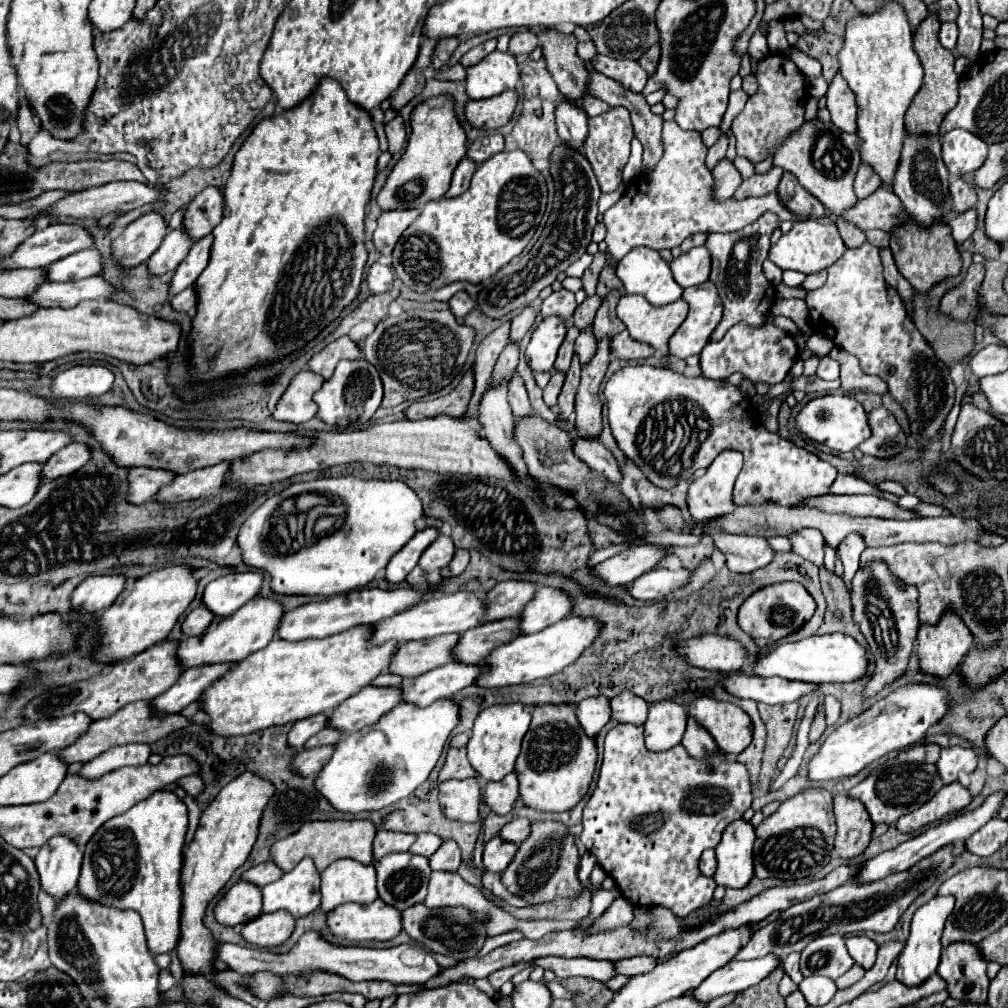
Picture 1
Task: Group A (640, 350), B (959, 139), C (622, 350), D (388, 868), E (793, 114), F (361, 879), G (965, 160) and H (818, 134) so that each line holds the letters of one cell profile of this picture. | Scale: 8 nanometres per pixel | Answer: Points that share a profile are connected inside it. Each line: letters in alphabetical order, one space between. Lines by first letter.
A C
B G
D
E
F
H

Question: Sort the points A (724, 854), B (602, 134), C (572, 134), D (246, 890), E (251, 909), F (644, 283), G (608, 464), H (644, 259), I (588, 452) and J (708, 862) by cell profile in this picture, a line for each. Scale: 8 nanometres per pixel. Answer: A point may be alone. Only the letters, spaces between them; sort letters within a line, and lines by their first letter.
A
B
C
D E
F H
G I
J

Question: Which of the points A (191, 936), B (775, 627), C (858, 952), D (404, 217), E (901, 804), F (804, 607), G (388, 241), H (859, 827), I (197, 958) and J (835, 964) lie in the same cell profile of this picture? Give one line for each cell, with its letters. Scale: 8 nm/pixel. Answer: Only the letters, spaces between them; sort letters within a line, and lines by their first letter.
A I
B F
C
D G
E
H
J

